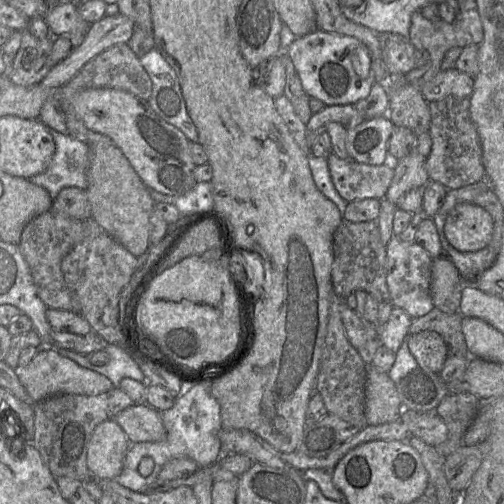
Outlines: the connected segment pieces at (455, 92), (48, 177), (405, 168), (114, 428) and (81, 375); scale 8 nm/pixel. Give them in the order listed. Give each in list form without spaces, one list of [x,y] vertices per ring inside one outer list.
[[[451,68],[440,70],[438,74],[421,89],[421,93],[427,102],[439,100],[452,95],[455,97],[470,97],[474,86],[474,77]]]
[[[46,126],[55,143],[55,153],[48,168],[30,181],[48,191],[52,200],[68,187],[86,189],[88,184],[89,145]]]
[[[411,151],[398,161],[394,161],[394,176],[385,194],[385,199],[398,203],[402,196],[413,188],[423,188],[430,181],[425,168],[425,156]]]
[[[114,419],[98,424],[90,438],[87,466],[98,480],[113,480],[124,468],[124,460],[131,446],[127,434]]]
[[[40,349],[30,363],[15,369],[16,376],[34,403],[59,394],[96,396],[110,392],[114,387],[104,375],[81,367],[73,360],[60,355],[55,349]]]

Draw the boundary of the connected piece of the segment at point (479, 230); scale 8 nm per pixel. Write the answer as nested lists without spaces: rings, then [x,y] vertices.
[[[457,204],[448,214],[444,234],[459,252],[475,252],[485,248],[493,234],[493,219],[481,206]]]

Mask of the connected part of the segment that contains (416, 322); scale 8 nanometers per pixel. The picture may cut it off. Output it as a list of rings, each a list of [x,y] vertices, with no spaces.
[[[434,307],[426,315],[412,319],[408,335],[432,330],[444,339],[449,354],[468,355],[462,332],[462,319],[463,316],[459,312],[449,314]]]

